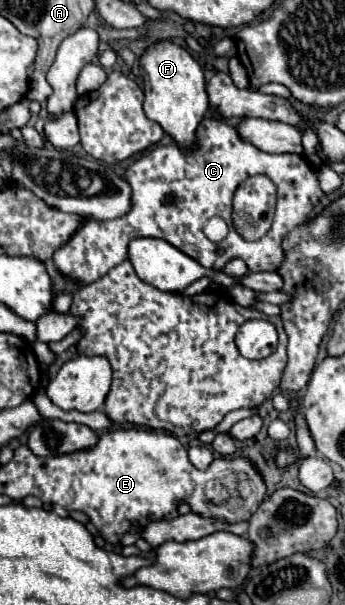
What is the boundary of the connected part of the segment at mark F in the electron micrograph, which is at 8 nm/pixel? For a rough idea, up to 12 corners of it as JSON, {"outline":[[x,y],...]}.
{"outline":[[161,40],[139,56],[147,118],[181,148],[209,108],[203,68]]}

